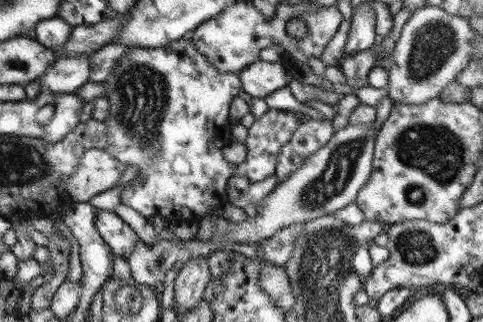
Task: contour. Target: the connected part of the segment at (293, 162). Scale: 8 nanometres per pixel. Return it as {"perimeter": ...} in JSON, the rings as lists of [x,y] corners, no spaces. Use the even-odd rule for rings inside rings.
{"perimeter":[[[303,120],[290,136],[290,141],[278,152],[276,184],[282,183],[310,154],[318,151],[333,133],[332,124],[328,120]]]}

